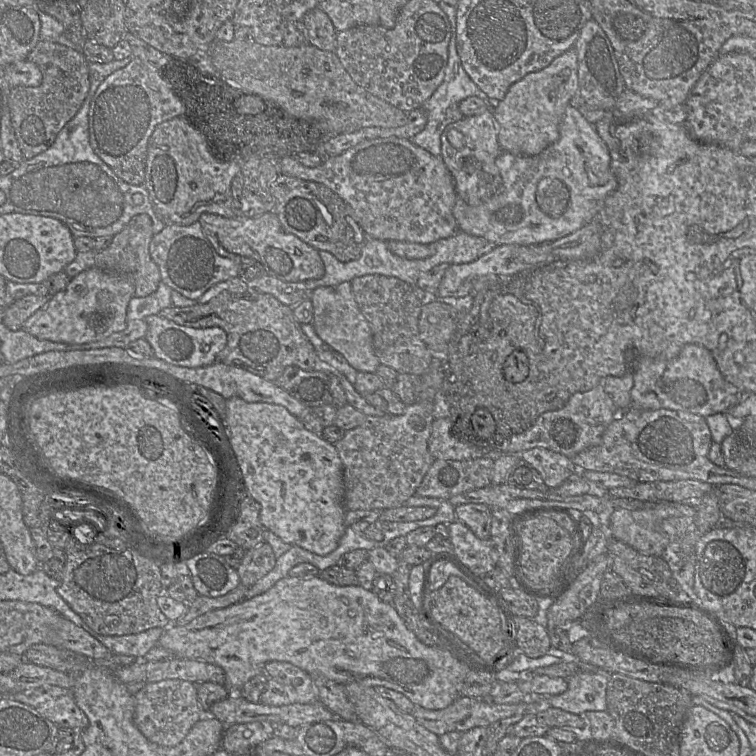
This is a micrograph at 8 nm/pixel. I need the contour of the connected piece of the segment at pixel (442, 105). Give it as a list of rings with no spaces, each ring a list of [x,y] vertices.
[[[443,1],[439,2],[439,7],[447,15],[451,26],[451,38],[448,45],[448,63],[446,66],[445,76],[442,83],[435,92],[428,98],[420,108],[427,115],[427,124],[425,128],[412,137],[410,140],[415,145],[425,149],[434,156],[441,155],[441,134],[444,129],[451,123],[461,120],[464,115],[459,109],[462,100],[470,96],[485,98],[485,93],[471,80],[464,70],[461,59],[457,51],[457,10],[456,7],[448,5]]]

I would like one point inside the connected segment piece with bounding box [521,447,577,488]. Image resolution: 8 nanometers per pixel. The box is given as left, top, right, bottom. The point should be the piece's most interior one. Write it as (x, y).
(554, 468)

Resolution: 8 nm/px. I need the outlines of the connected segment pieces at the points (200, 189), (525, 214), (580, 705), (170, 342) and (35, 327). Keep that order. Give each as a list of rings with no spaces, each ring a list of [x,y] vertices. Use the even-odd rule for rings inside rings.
[[[175,117],[156,126],[148,141],[144,186],[149,192],[152,208],[167,224],[188,226],[198,221],[202,213],[233,218],[238,212],[233,206],[231,183],[240,174],[243,161],[219,162],[210,153],[204,137],[184,117]]]
[[[572,104],[566,108],[559,132],[558,140],[536,156],[517,156],[502,151],[496,159],[496,165],[503,190],[475,206],[458,197],[453,208],[458,231],[482,237],[492,246],[526,246],[560,239],[597,220],[606,197],[618,186],[617,178],[611,170],[608,146],[595,127]]]
[[[578,672],[564,679],[568,681],[568,689],[562,694],[548,697],[551,707],[577,715],[582,715],[587,711],[607,711],[608,679],[605,676],[592,672]]]
[[[160,315],[146,318],[145,340],[151,345],[154,356],[169,364],[187,368],[208,366],[215,362],[218,354],[225,348],[227,335],[220,327],[192,328],[174,323]]]
[[[92,267],[70,279],[67,287],[23,324],[25,332],[52,342],[86,344],[102,340],[126,328],[126,314],[135,284],[130,275],[117,274]]]

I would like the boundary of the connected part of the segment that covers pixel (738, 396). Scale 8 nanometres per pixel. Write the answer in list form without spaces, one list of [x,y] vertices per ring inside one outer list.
[[[695,343],[685,344],[681,348],[678,355],[669,360],[655,359],[651,357],[642,356],[642,357],[637,358],[636,362],[634,362],[633,387],[630,392],[631,407],[634,407],[634,408],[638,408],[642,410],[657,410],[657,409],[662,409],[662,408],[671,409],[671,410],[680,410],[680,411],[698,414],[705,418],[707,416],[710,416],[719,412],[728,413],[728,410],[732,408],[733,406],[737,405],[738,403],[740,403],[746,394],[753,394],[753,393],[745,393],[739,390],[736,386],[734,386],[730,382],[728,382],[721,374],[712,353],[707,348],[699,344],[695,344]]]

